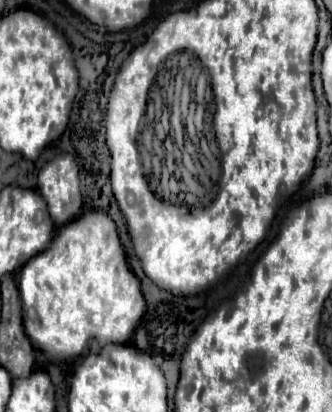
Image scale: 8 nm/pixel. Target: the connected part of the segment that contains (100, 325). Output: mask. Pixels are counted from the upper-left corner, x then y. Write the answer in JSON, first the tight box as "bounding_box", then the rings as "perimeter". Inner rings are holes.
{"bounding_box":[18,210,146,362],"perimeter":[[[88,210],[88,212],[84,212],[80,218],[76,218],[74,222],[70,222],[70,224],[54,230],[54,238],[52,238],[48,250],[44,250],[44,252],[40,252],[38,256],[34,256],[34,258],[32,258],[30,262],[26,262],[26,266],[20,270],[20,274],[18,274],[18,290],[20,290],[20,300],[22,300],[22,322],[24,322],[24,330],[26,330],[26,334],[28,334],[28,338],[30,338],[30,342],[32,342],[38,350],[46,352],[48,356],[58,358],[58,360],[66,360],[66,362],[78,360],[80,356],[88,354],[92,340],[96,340],[100,348],[106,346],[106,344],[126,344],[126,342],[130,342],[132,336],[134,336],[134,330],[136,330],[136,326],[138,326],[138,322],[140,322],[140,318],[142,318],[144,312],[146,312],[146,302],[144,302],[144,296],[142,296],[142,290],[140,290],[140,282],[138,282],[138,278],[132,274],[132,270],[128,268],[128,264],[126,264],[126,256],[124,256],[124,250],[122,250],[122,244],[120,244],[120,238],[118,238],[118,232],[116,232],[114,222],[110,220],[108,214],[104,214],[104,212],[94,212],[94,210]]]}

